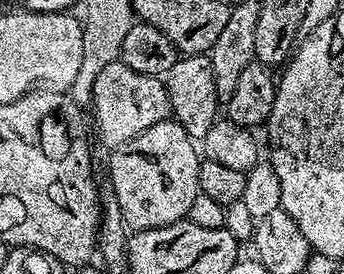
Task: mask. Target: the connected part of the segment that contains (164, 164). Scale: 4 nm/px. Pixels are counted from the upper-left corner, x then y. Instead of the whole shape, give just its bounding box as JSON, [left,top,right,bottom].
[111,118,201,232]

